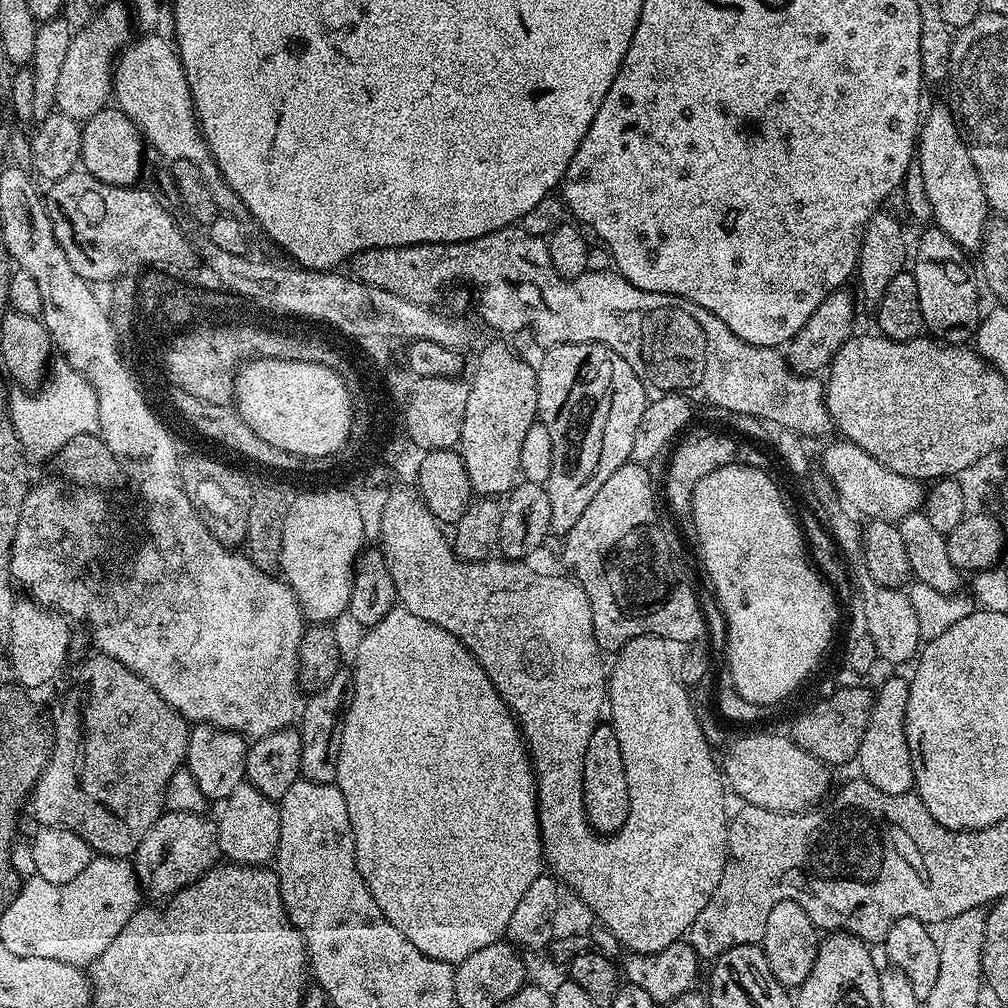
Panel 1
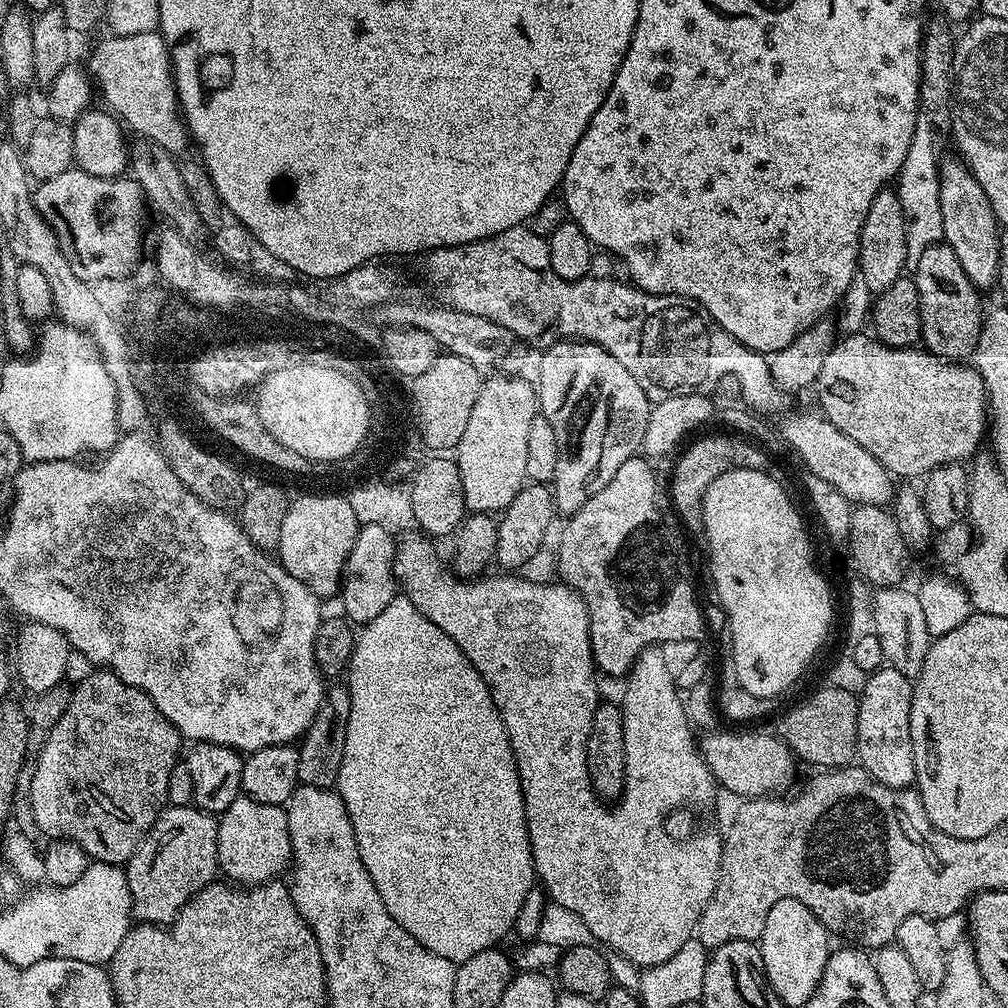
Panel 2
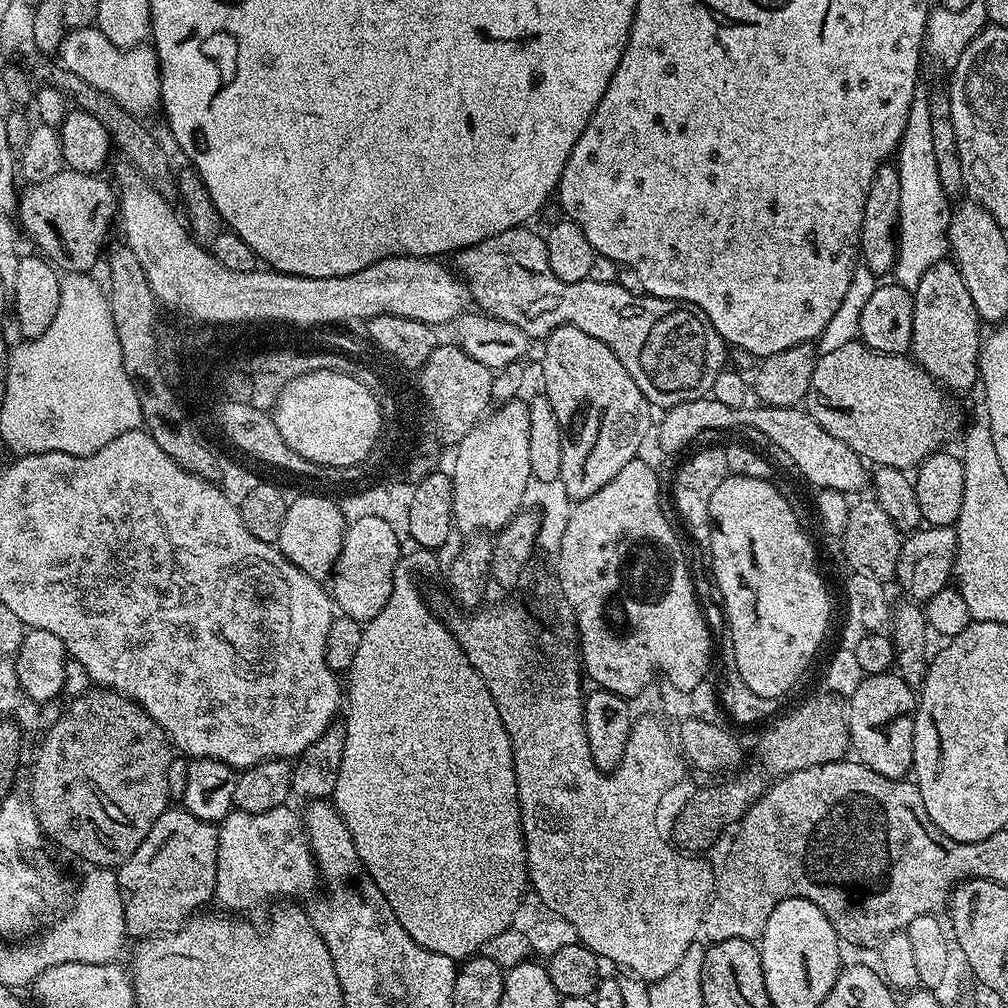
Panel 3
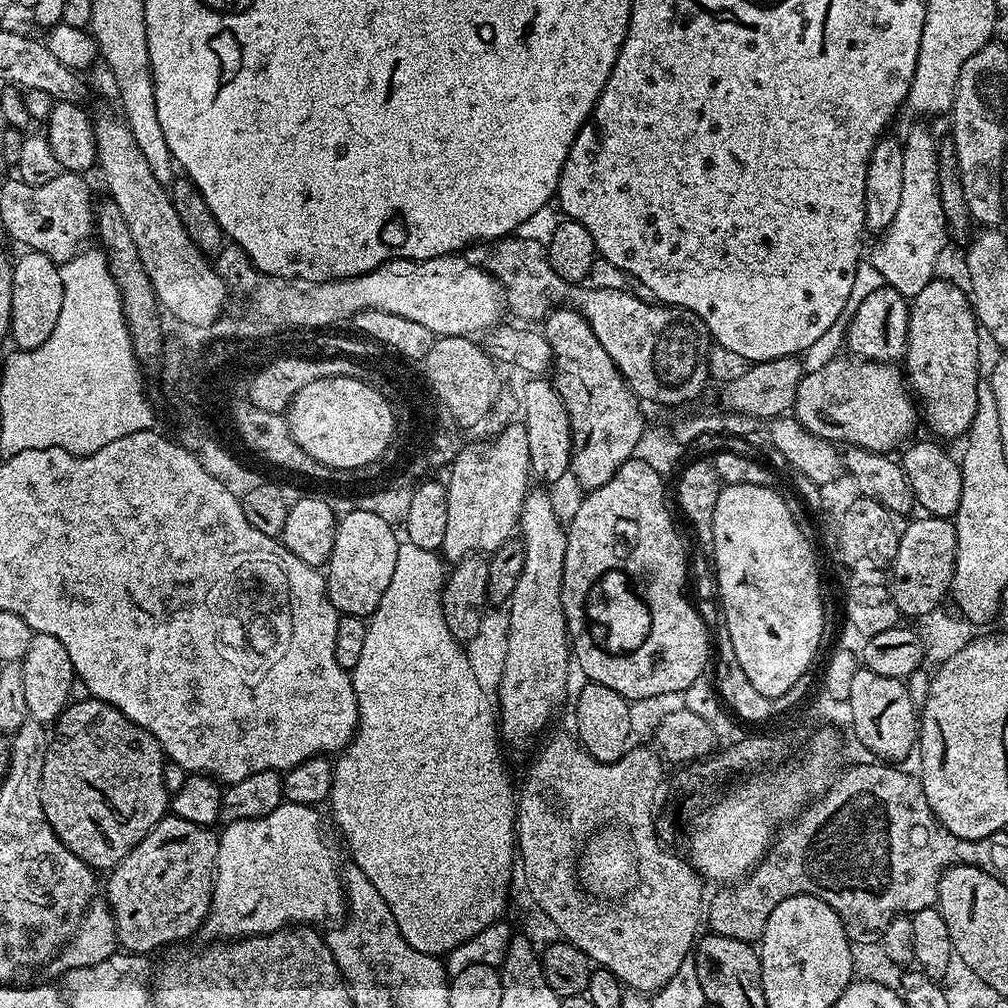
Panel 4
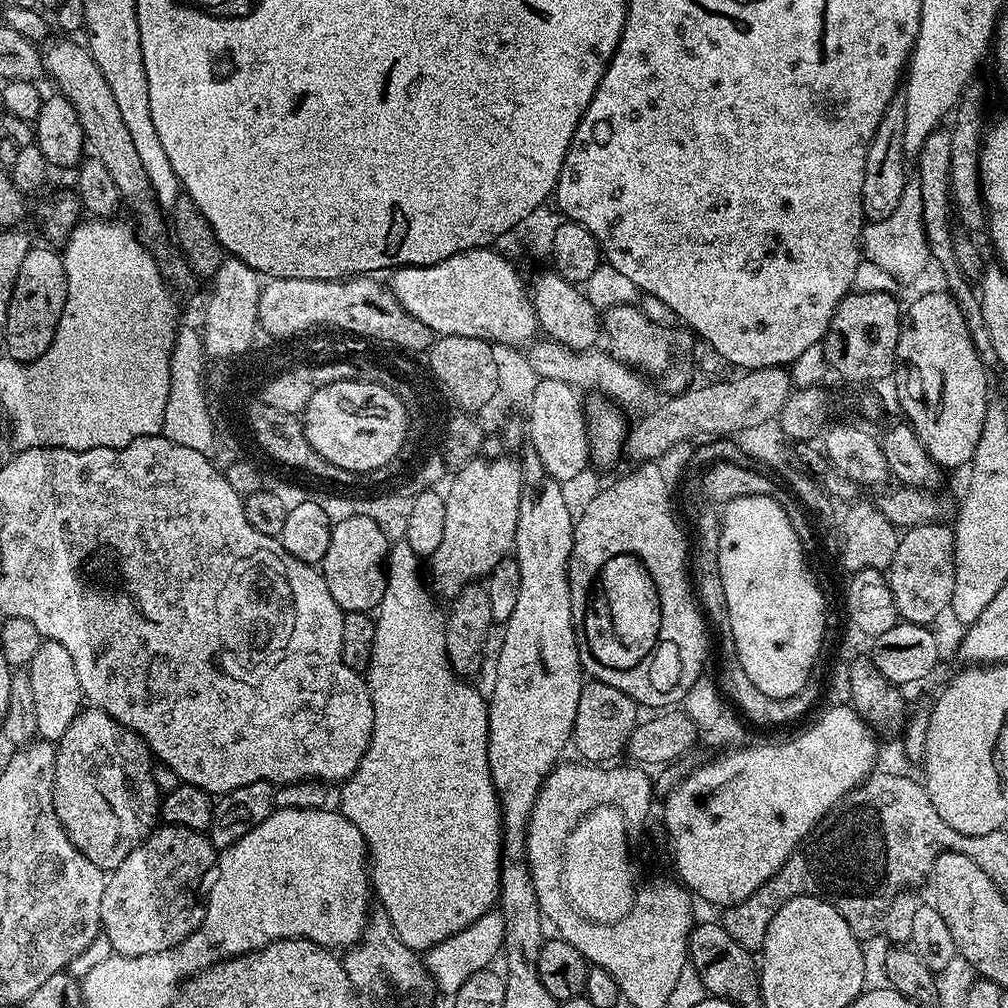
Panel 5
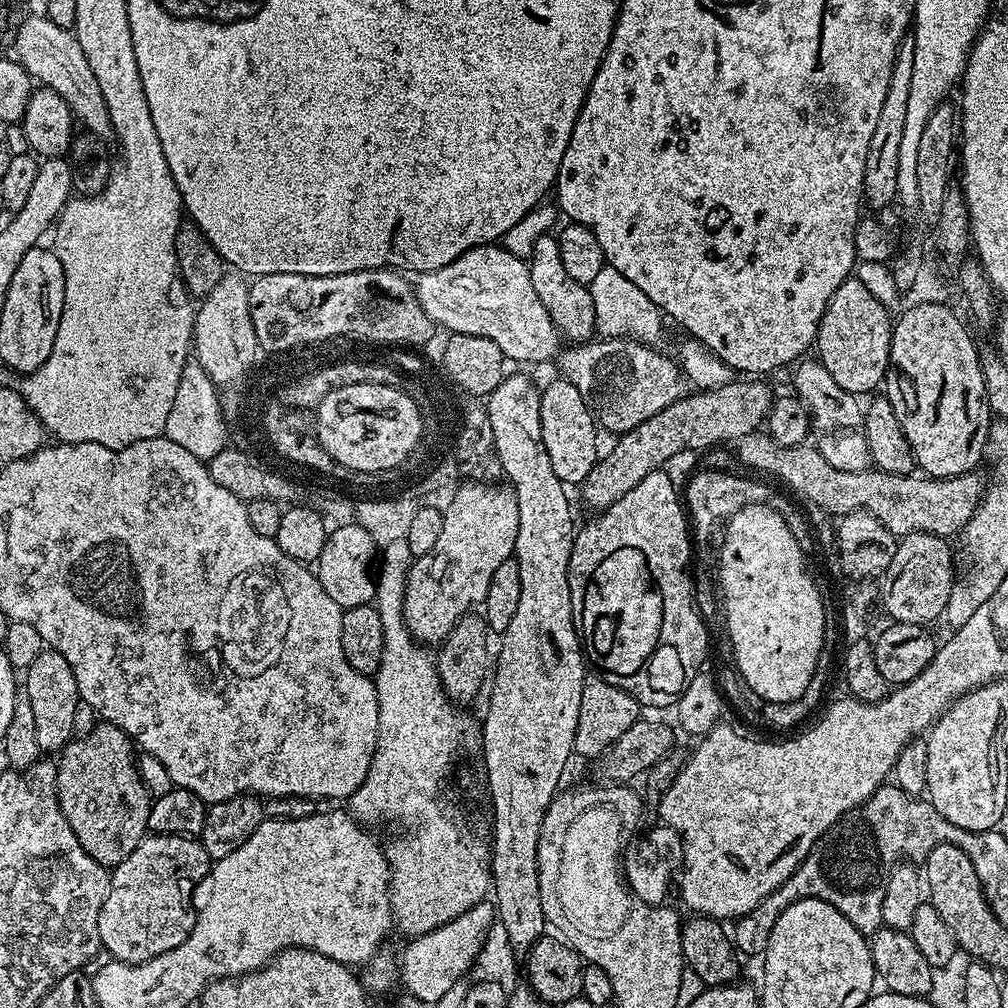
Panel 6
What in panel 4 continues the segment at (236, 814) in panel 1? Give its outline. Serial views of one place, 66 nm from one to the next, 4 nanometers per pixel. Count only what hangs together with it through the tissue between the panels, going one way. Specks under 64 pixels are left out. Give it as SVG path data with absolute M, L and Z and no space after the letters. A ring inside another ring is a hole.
M289 804L277 806L273 812L262 818L253 820L234 820L227 823L224 833L219 833L218 862L216 863L216 882L212 886L212 909L202 925L203 935L208 935L209 941L216 942L221 938L243 938L245 936L262 936L269 932L278 932L285 926L316 926L319 920L327 914L328 908L341 907L342 904L342 864L336 861L336 852L330 841L324 837L324 828L320 825L320 816L311 804Z

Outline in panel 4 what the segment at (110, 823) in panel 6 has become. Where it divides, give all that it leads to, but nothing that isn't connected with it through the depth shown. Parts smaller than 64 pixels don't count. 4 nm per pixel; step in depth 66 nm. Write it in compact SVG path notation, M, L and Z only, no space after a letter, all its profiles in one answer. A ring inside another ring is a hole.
M83 699L69 703L60 719L55 721L46 762L42 766L42 810L66 850L82 858L82 862L94 870L111 870L124 861L126 854L130 854L130 850L134 850L169 811L170 793L164 781L166 757L154 734L130 722L126 714L101 700Z

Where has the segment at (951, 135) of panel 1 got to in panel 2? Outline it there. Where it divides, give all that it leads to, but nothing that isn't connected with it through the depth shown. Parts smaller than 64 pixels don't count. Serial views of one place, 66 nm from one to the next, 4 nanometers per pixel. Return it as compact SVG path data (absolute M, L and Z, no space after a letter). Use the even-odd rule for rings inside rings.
M963 159L939 161L943 243L958 254L958 262L962 262L962 270L966 270L966 278L976 285L977 289L985 290L997 283L998 262L1000 261L1001 229L996 223L996 215L990 206L990 198L978 186L978 180L964 163Z

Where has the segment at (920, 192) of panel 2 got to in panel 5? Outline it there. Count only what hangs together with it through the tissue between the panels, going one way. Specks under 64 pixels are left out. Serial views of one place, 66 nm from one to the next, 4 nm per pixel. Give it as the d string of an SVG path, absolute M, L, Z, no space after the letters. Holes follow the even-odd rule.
M916 178L906 182L895 212L886 220L865 225L861 236L861 253L863 259L881 267L904 286L918 279L926 266L929 266L927 236L923 224L922 194Z

